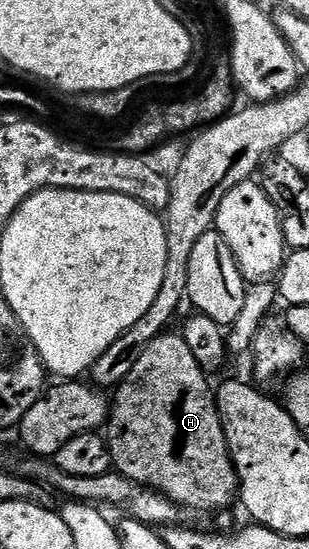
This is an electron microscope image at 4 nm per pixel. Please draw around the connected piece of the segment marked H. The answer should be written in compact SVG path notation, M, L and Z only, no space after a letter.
M181 334L160 335L147 345L135 369L131 369L116 388L117 396L112 396L107 420L107 442L115 470L139 485L166 495L183 509L189 510L190 507L193 511L221 511L235 503L239 495L237 469L229 455L217 396L214 388L209 388L209 379Z

